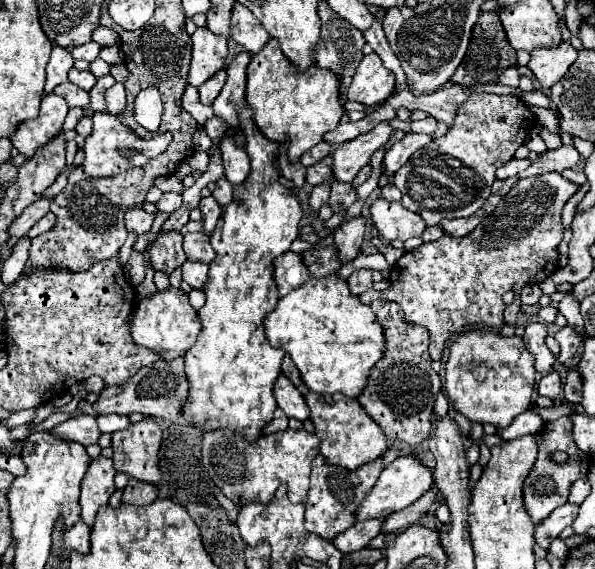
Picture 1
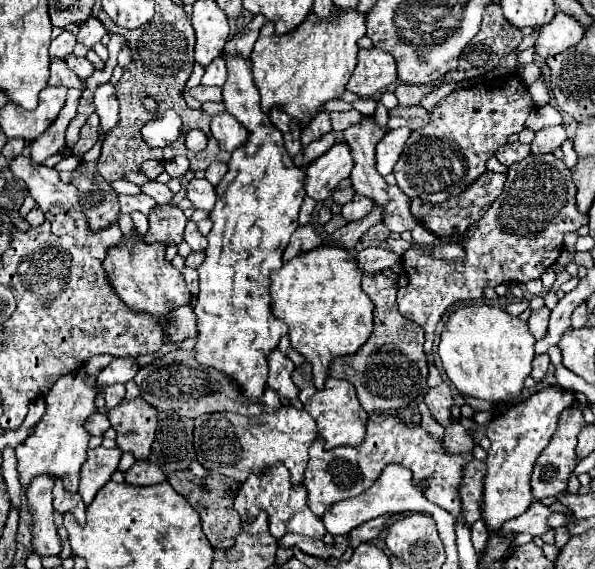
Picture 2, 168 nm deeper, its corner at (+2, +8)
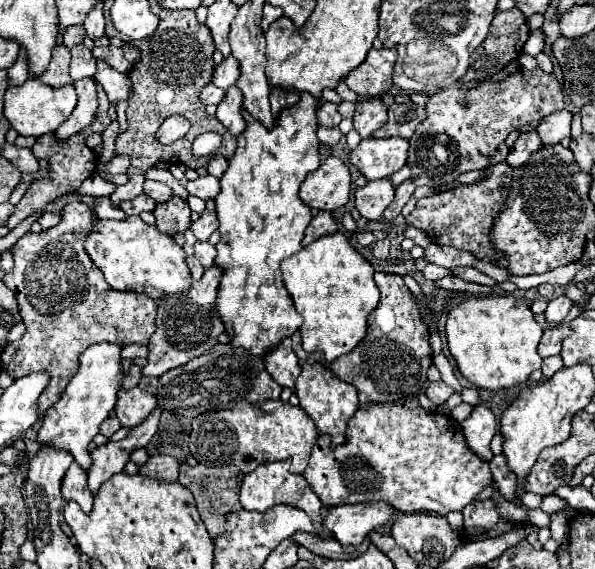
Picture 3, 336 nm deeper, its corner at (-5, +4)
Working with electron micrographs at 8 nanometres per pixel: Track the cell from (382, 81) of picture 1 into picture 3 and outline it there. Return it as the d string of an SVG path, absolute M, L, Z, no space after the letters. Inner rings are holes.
M372 48L366 60L348 76L344 76L346 86L354 90L360 98L382 96L392 88L392 68L396 58L398 56L394 50Z

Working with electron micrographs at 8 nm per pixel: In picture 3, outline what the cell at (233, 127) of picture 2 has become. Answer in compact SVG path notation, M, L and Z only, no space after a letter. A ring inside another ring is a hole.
M236 86L226 90L224 100L218 104L216 118L228 128L230 134L240 136L244 132L246 122L244 122L244 116L242 116L242 92Z

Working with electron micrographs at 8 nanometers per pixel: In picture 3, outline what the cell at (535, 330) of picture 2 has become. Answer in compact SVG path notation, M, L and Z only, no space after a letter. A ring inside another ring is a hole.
M558 296L558 298L550 300L548 308L546 308L546 322L548 324L562 322L568 316L570 308L572 308L572 300L568 296Z

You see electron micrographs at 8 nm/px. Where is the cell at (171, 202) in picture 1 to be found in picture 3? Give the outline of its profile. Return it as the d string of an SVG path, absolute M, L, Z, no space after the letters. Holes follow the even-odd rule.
M146 180L146 182L144 182L144 192L146 192L148 196L152 196L156 202L166 202L166 200L170 200L170 196L172 196L172 190L170 190L166 184L154 182L154 180Z

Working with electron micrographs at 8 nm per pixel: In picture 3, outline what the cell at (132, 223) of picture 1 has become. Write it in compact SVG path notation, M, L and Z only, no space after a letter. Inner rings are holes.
M140 194L140 196L132 198L132 200L120 202L120 208L122 208L128 216L132 216L132 214L140 214L140 212L144 212L144 210L152 212L154 206L156 206L156 202L154 202L150 196L146 196L146 194Z

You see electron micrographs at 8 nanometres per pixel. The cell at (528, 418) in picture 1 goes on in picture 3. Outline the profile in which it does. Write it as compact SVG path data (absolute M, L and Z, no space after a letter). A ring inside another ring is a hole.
M478 404L474 406L472 414L464 422L460 422L460 426L462 426L462 432L466 436L470 450L476 456L490 462L494 456L490 443L498 430L498 423L493 412L488 410L484 404Z

